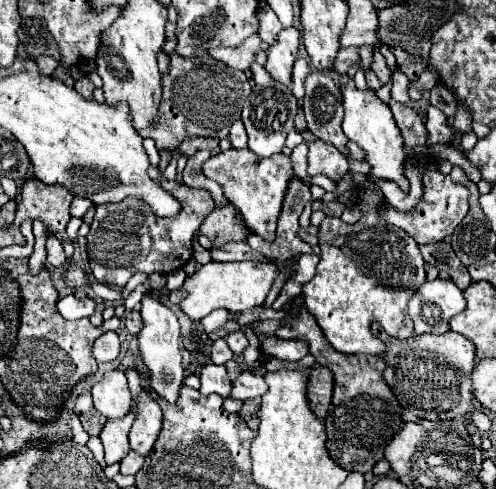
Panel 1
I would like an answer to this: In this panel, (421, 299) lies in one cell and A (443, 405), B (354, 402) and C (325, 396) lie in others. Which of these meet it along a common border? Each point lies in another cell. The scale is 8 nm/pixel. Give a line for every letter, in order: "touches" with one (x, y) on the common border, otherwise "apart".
A: touches (433, 333)
B: apart
C: apart

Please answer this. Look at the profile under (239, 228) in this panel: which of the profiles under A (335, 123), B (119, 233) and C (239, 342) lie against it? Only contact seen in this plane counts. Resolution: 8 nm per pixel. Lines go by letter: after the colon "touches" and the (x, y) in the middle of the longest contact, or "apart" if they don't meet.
A: apart
B: touches (205, 218)
C: apart

